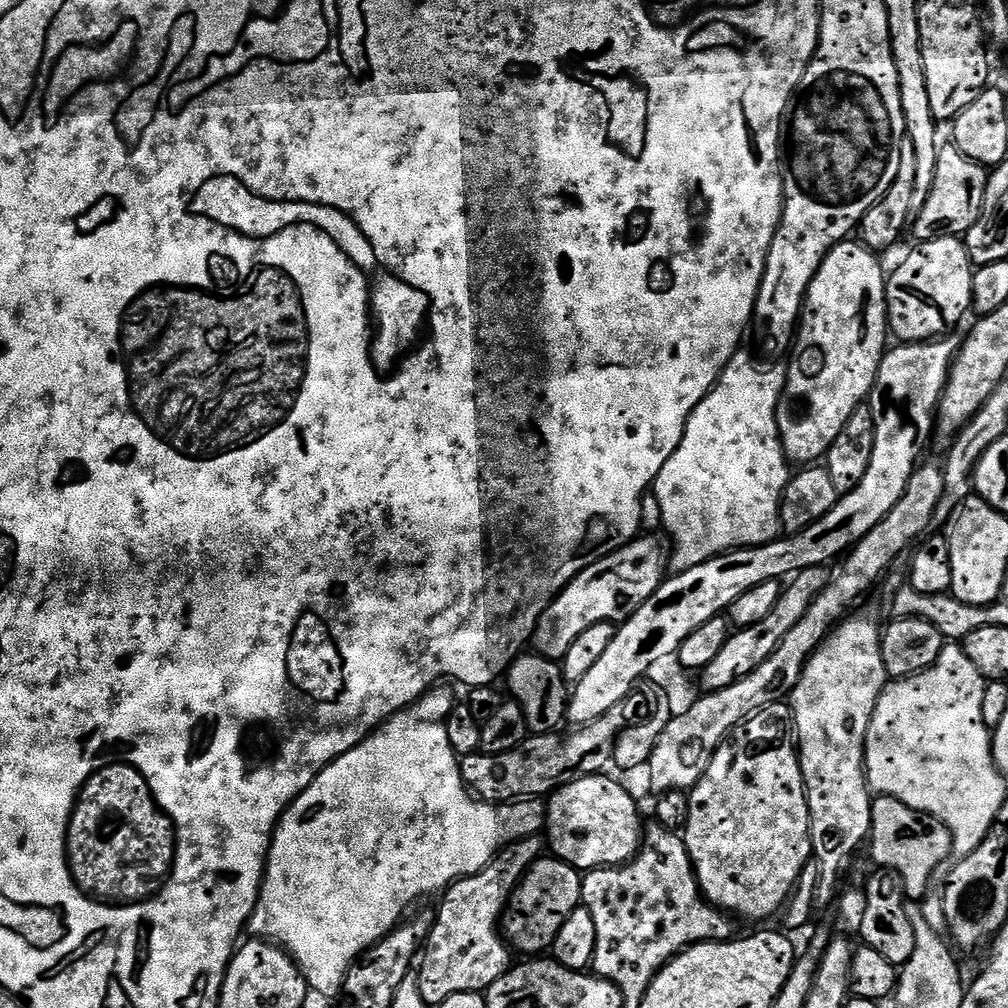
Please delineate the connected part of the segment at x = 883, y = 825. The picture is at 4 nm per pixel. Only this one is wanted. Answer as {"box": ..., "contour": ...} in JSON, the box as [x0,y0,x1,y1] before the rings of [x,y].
{"box":[870,796,953,902],"contour":[[[876,796],[872,801],[872,830],[870,833],[870,845],[872,844],[872,860],[875,867],[880,870],[891,870],[897,872],[904,883],[904,894],[909,901],[920,902],[929,895],[928,883],[932,880],[932,875],[940,868],[940,863],[947,856],[953,855],[952,835],[950,830],[938,818],[928,816],[925,812],[914,810],[898,798],[889,796]]]}

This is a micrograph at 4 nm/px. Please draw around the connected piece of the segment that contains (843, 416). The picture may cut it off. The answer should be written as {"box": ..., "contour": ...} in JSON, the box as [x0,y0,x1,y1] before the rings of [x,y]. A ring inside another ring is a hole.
{"box":[776,242,890,466],"contour":[[[841,242],[828,251],[818,274],[810,282],[794,351],[786,364],[784,393],[776,408],[780,441],[785,456],[793,465],[808,466],[819,461],[816,460],[819,456],[820,459],[827,457],[834,438],[842,434],[854,410],[871,397],[880,363],[890,344],[886,268],[884,272],[880,260],[877,253],[859,242]]]}

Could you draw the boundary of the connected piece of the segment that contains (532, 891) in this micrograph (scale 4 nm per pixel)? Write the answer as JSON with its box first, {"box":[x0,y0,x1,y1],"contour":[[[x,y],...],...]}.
{"box":[502,858,581,958],"contour":[[[541,858],[524,873],[524,879],[521,880],[515,892],[512,893],[512,899],[509,900],[507,908],[502,917],[502,935],[513,949],[525,952],[525,957],[536,958],[541,954],[547,953],[552,947],[554,938],[558,938],[558,930],[562,930],[562,922],[574,914],[576,908],[581,907],[580,899],[580,881],[581,873],[569,864],[555,858]]]}

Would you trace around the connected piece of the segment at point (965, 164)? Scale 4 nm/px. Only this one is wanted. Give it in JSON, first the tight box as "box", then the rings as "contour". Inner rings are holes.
{"box":[911,146,988,241],"contour":[[[954,146],[940,148],[938,166],[934,170],[934,186],[926,202],[919,207],[911,225],[911,235],[917,236],[917,241],[937,240],[943,236],[963,238],[968,235],[970,226],[978,222],[982,214],[982,202],[986,198],[986,182],[988,172],[984,165],[966,158]]]}

